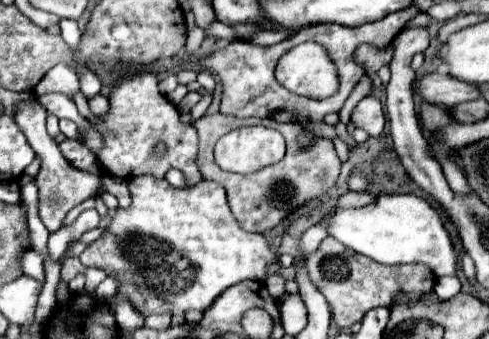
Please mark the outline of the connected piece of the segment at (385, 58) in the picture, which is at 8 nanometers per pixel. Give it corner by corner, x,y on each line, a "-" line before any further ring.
393,43
385,47
373,47
373,45
359,45
353,53
355,63
365,69
365,75
371,79
374,88
382,88
378,77
379,69
390,63
393,57

